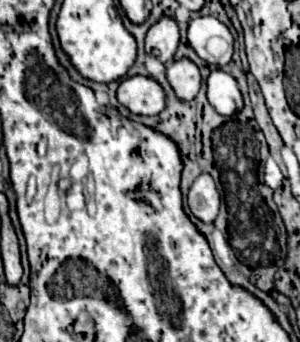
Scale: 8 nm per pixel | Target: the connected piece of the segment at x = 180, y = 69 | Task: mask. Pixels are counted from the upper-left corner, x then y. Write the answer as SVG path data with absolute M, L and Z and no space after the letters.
M188 58L174 60L172 64L168 64L166 74L168 74L168 82L172 84L178 98L192 100L198 94L202 76L200 76L198 66L192 60L188 60Z

